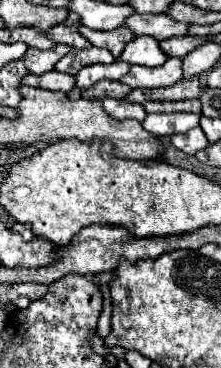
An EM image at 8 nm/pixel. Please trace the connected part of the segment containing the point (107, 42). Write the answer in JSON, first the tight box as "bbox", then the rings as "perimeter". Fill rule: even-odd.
{"bbox":[80,26,134,58],"perimeter":[[[80,26],[80,34],[92,44],[92,46],[98,46],[98,48],[108,48],[112,52],[114,58],[120,56],[120,52],[124,50],[124,46],[134,38],[134,34],[126,28],[126,26],[120,26],[112,32],[100,32],[100,30],[88,30],[86,26]]]}

